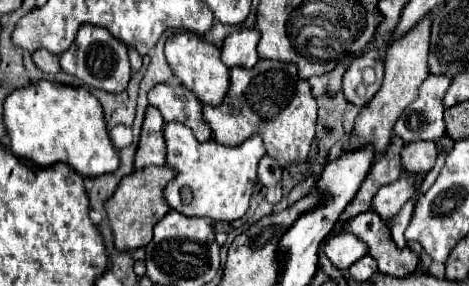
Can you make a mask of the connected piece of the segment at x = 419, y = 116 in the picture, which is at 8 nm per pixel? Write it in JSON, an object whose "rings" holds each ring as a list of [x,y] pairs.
{"rings":[[[428,76],[420,88],[420,96],[412,102],[394,124],[394,136],[404,144],[414,140],[438,140],[444,134],[442,98],[450,88],[452,78]]]}

